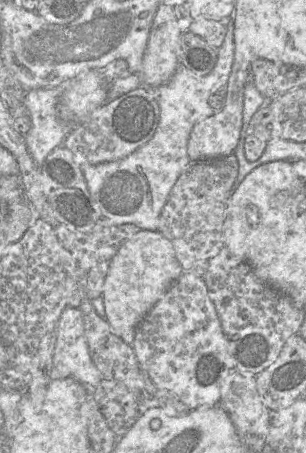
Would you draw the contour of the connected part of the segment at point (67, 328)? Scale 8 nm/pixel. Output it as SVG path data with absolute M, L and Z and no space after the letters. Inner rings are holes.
M65 307L56 327L56 342L52 358L51 378L71 374L86 383L94 394L94 388L103 379L94 365L83 328L79 308Z

